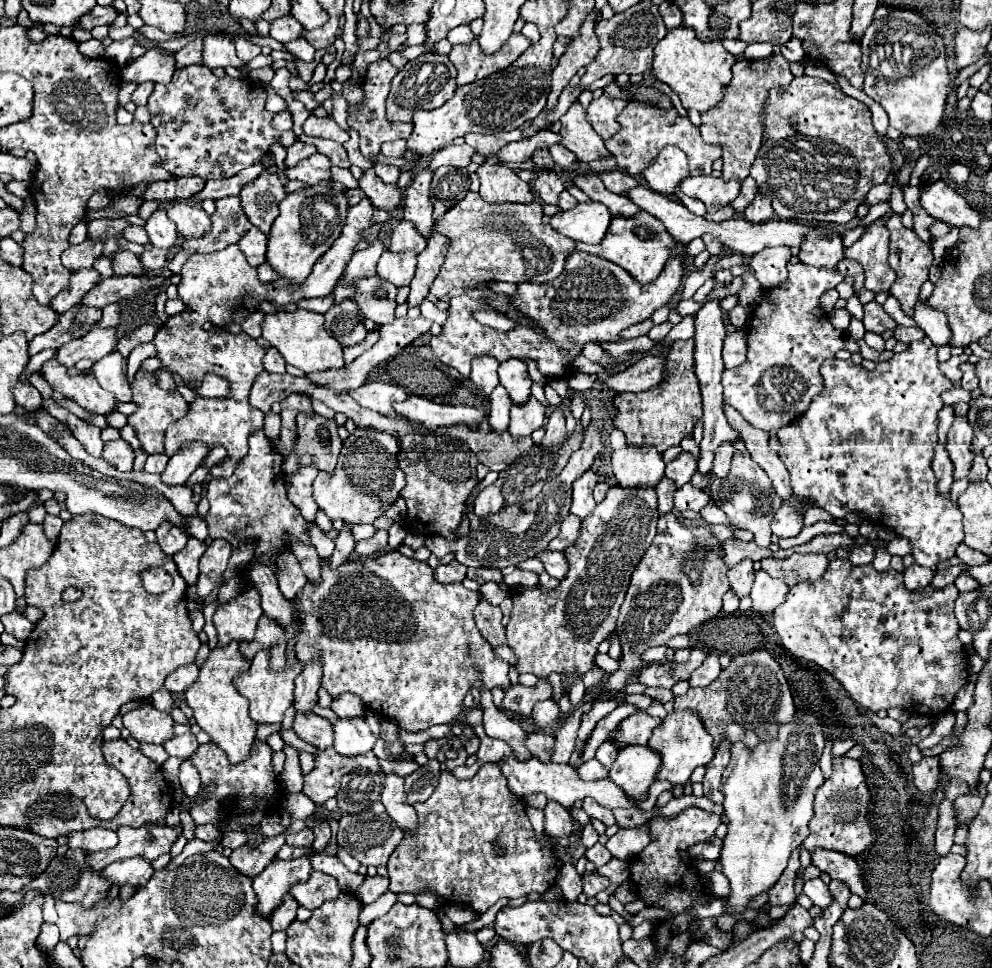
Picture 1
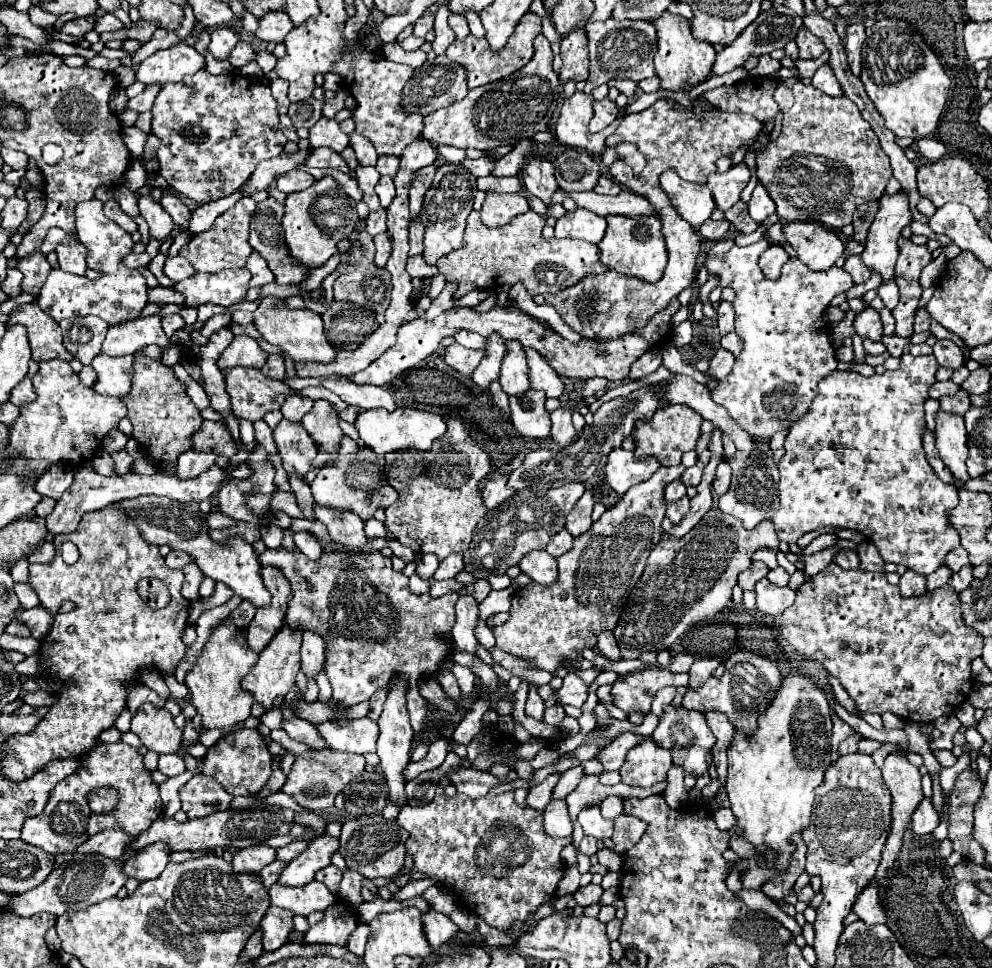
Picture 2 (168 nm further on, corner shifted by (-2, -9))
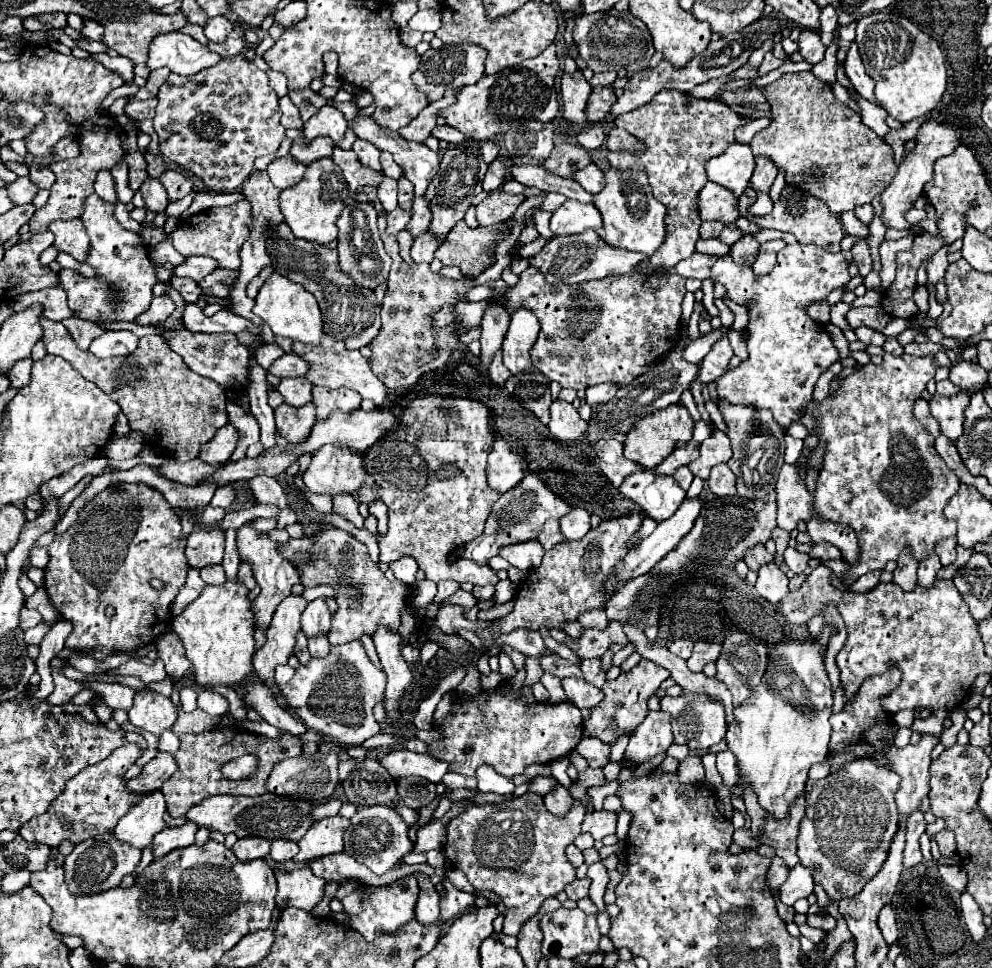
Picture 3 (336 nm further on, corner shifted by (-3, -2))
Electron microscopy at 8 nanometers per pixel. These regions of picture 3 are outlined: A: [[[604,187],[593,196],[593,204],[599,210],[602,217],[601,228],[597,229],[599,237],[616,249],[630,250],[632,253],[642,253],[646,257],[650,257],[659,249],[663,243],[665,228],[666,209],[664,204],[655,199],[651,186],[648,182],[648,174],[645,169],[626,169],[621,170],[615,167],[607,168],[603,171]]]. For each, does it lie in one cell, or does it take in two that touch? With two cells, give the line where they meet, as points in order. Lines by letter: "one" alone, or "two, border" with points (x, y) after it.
A: one

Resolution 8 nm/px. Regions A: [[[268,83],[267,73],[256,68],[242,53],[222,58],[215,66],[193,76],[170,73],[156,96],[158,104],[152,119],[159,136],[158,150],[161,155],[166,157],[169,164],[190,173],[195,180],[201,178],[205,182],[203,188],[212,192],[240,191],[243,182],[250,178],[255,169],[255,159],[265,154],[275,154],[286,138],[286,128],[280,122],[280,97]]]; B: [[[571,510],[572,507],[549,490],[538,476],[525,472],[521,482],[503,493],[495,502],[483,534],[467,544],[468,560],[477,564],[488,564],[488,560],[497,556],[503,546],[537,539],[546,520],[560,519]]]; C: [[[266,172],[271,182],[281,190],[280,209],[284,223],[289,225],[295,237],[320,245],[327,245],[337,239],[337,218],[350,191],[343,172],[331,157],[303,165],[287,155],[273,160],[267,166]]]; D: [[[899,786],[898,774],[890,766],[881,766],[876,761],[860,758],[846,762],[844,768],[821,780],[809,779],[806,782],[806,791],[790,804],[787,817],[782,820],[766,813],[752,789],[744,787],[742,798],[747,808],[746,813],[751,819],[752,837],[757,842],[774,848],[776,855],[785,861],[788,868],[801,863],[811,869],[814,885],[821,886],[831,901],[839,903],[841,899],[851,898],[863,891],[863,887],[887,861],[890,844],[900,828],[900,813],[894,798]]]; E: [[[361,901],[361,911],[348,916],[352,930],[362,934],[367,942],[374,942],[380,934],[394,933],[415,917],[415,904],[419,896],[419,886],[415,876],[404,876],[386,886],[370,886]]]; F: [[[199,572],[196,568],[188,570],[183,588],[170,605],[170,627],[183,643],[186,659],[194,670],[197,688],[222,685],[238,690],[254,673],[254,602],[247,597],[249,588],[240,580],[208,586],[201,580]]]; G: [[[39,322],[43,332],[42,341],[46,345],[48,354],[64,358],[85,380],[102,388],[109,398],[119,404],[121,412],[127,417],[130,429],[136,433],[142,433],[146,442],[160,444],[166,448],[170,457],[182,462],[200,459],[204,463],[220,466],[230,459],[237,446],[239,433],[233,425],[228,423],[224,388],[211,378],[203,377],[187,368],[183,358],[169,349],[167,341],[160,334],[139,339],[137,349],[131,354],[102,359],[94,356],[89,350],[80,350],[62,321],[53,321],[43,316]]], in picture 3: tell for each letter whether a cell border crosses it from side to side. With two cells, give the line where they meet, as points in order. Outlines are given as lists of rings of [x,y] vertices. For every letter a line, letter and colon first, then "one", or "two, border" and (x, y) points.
A: one
B: one
C: two, border (306, 165), (300, 180), (281, 190)
D: two, border (804, 794), (805, 812), (800, 819), (795, 841), (796, 856), (800, 862)
E: one
F: two, border (205, 584), (199, 595), (172, 617)
G: two, border (227, 423), (200, 449), (198, 453), (199, 458)

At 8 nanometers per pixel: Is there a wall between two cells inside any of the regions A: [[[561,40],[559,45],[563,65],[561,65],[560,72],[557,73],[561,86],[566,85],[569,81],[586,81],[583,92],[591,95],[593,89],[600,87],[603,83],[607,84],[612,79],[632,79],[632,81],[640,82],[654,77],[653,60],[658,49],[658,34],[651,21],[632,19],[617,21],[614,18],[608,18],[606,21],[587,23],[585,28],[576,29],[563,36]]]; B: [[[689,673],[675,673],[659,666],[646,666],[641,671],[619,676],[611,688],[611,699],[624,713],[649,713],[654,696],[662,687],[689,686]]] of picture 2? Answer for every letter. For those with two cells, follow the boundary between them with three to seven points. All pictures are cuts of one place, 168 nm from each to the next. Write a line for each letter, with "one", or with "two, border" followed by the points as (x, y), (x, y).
A: two, border (585, 28), (589, 58), (586, 80)
B: one

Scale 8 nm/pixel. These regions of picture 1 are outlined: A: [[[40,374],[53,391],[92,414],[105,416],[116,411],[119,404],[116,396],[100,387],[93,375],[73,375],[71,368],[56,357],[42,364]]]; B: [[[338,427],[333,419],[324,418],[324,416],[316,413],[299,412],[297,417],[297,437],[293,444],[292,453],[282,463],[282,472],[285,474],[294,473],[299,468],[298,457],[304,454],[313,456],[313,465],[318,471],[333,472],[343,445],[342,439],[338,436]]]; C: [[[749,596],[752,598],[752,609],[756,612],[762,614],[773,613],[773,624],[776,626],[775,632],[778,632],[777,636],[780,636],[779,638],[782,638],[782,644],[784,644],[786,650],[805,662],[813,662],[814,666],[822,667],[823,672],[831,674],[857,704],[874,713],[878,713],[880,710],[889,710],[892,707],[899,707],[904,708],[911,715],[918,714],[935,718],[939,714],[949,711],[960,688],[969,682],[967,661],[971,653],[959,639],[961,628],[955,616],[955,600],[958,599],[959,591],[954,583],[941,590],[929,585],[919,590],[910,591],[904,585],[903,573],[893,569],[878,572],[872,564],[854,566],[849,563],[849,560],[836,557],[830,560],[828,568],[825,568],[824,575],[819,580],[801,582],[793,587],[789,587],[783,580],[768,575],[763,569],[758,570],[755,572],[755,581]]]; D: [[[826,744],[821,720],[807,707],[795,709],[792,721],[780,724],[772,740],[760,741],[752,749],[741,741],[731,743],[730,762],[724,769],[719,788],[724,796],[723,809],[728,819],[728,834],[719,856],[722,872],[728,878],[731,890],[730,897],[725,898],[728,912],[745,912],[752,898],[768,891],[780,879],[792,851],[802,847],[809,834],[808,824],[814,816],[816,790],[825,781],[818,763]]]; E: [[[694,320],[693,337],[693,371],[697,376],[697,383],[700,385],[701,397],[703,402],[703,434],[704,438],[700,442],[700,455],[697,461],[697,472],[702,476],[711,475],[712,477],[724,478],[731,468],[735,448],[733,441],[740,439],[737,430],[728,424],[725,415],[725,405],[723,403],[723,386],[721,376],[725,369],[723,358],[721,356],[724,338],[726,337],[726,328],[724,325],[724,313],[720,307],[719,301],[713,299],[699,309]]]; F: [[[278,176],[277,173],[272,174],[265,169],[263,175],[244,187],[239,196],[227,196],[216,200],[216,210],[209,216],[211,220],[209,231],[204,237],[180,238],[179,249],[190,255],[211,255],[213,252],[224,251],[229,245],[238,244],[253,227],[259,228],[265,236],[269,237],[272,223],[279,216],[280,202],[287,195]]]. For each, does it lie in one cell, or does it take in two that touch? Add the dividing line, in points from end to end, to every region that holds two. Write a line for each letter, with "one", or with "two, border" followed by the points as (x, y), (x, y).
A: one
B: one
C: two, border (791, 587), (785, 599), (773, 612)
D: one
E: two, border (731, 442), (722, 443), (713, 452), (711, 474)
F: two, border (239, 196), (243, 214), (253, 226)

